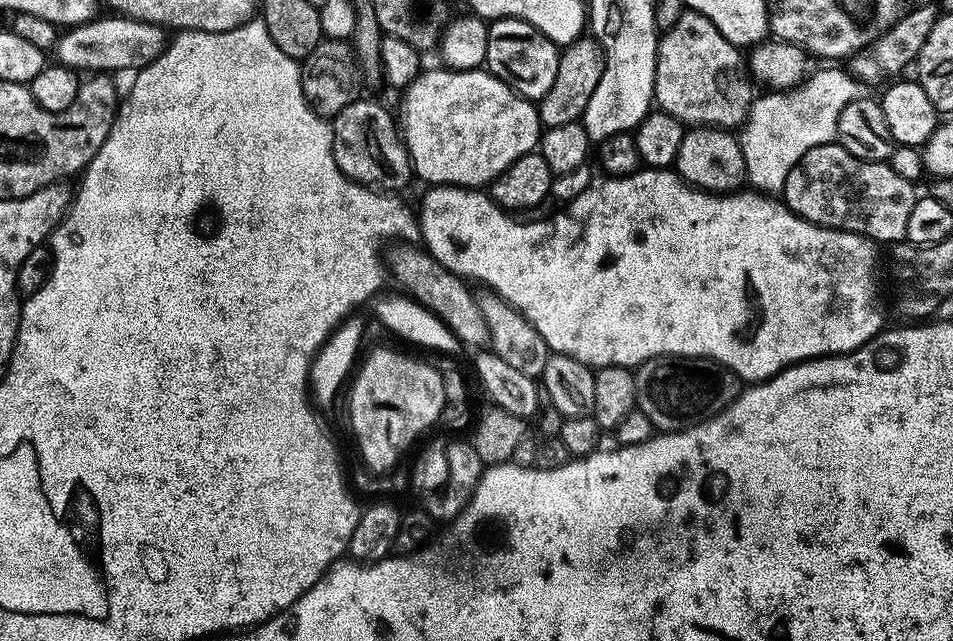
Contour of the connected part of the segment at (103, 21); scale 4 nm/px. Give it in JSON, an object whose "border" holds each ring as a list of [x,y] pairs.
{"border":[[[115,14],[107,15],[61,31],[54,49],[55,63],[80,74],[131,73],[145,68],[154,58],[158,58],[158,54],[162,54],[166,43],[165,29],[150,22],[138,22]]]}

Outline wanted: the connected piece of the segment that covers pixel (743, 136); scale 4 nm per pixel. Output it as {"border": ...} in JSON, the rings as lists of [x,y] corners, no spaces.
{"border":[[[820,66],[824,68],[820,68],[811,73],[797,87],[793,90],[768,90],[763,94],[765,96],[757,95],[752,102],[752,109],[748,112],[748,119],[744,121],[742,127],[738,132],[738,139],[740,145],[742,146],[742,158],[746,158],[746,180],[749,185],[755,191],[762,192],[765,194],[780,194],[783,193],[784,183],[786,182],[786,174],[790,174],[790,170],[794,170],[794,166],[798,161],[802,158],[802,154],[806,154],[808,150],[814,150],[816,146],[822,146],[823,144],[833,143],[837,139],[838,136],[838,118],[842,114],[842,110],[846,110],[846,106],[850,106],[850,102],[854,102],[855,100],[861,99],[862,96],[862,85],[860,81],[855,80],[851,74],[849,74],[843,67],[840,66]]]}

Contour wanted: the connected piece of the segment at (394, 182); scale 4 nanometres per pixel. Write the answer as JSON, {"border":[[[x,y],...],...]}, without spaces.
{"border":[[[357,98],[331,121],[334,162],[354,182],[377,190],[404,190],[414,180],[412,154],[404,145],[397,121],[376,100]]]}

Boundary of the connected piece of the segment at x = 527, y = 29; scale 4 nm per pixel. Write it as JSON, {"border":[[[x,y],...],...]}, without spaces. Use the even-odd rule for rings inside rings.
{"border":[[[493,20],[488,24],[486,68],[493,76],[506,82],[520,96],[539,102],[558,78],[561,49],[546,34],[534,30],[530,22]]]}

